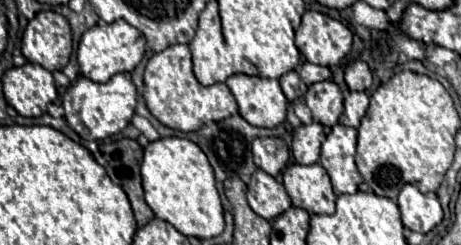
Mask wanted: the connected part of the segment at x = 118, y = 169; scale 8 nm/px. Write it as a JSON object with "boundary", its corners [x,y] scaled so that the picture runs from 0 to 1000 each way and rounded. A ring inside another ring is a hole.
{"boundary":[[[260,563],[247,580],[195,580],[195,620],[217,678],[230,686],[239,735],[278,792],[299,922],[321,914],[334,890],[334,865],[312,816],[304,669],[308,669],[308,596],[295,571]]]}

